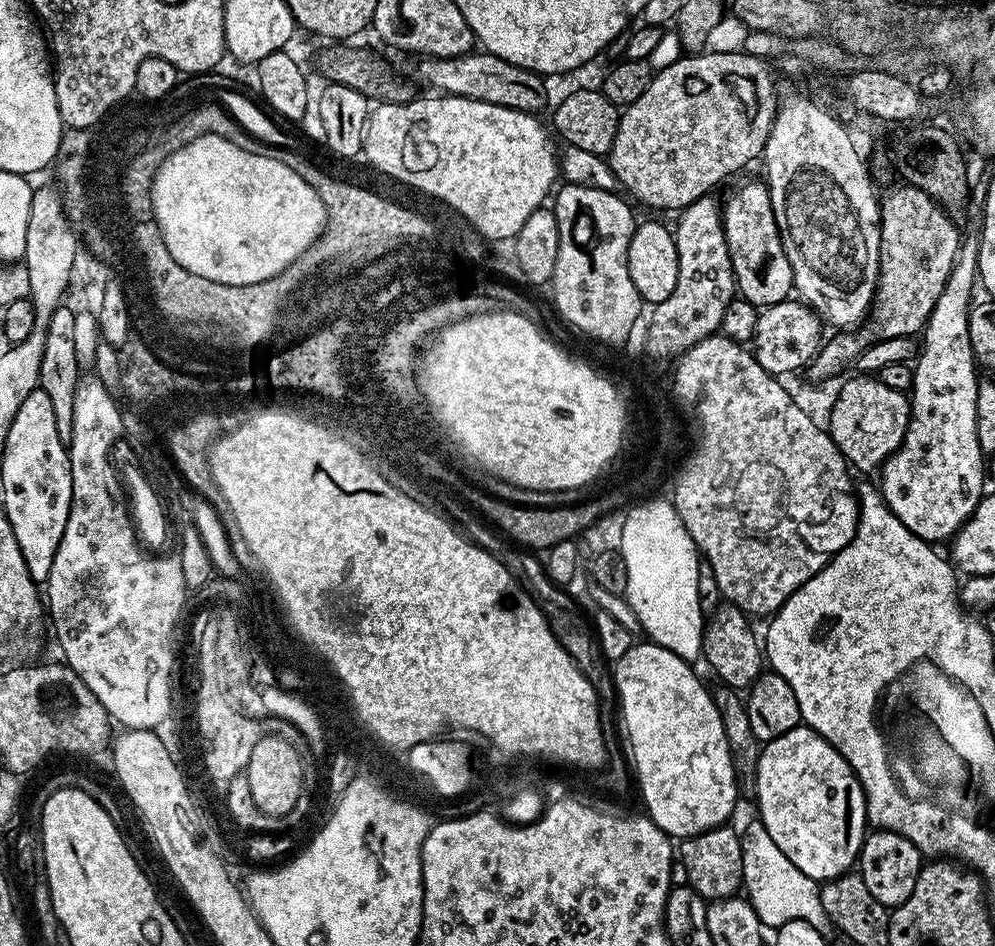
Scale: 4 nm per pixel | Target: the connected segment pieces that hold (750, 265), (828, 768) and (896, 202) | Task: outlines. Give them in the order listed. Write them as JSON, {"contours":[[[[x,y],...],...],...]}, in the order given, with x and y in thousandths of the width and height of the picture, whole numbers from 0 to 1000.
{"contours":[[[[756,190],[740,199],[726,216],[728,226],[728,251],[740,295],[741,310],[753,317],[762,328],[784,320],[797,312],[794,273],[786,264],[786,252],[778,222],[774,214],[771,193]]],[[[799,770],[786,776],[786,780],[773,782],[765,790],[758,844],[764,849],[762,866],[767,869],[779,893],[806,923],[821,932],[827,932],[842,928],[847,922],[857,921],[864,907],[872,871],[868,833],[850,801],[846,801],[846,797],[842,797],[842,793],[838,793],[838,789],[817,770]]],[[[904,197],[892,208],[884,211],[884,289],[880,299],[880,314],[876,316],[874,338],[877,338],[877,356],[884,359],[898,358],[904,355],[920,356],[928,352],[939,319],[955,294],[955,285],[961,276],[961,266],[965,263],[966,242],[925,200]]]]}

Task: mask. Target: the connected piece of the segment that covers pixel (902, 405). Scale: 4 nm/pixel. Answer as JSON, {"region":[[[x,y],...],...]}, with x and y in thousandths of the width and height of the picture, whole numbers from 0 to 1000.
{"region":[[[856,396],[849,401],[838,426],[831,457],[860,499],[879,500],[905,475],[913,453],[913,441],[917,439],[917,428],[910,415],[894,412],[894,408],[887,406],[879,396]]]}

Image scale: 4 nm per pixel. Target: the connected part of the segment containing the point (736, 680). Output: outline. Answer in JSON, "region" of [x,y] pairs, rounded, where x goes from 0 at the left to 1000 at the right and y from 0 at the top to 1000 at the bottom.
{"region":[[[731,636],[725,637],[711,652],[708,662],[707,698],[713,702],[715,714],[721,715],[723,722],[739,729],[751,729],[770,706],[770,695],[766,688],[762,668],[756,665],[757,656],[744,643]]]}

